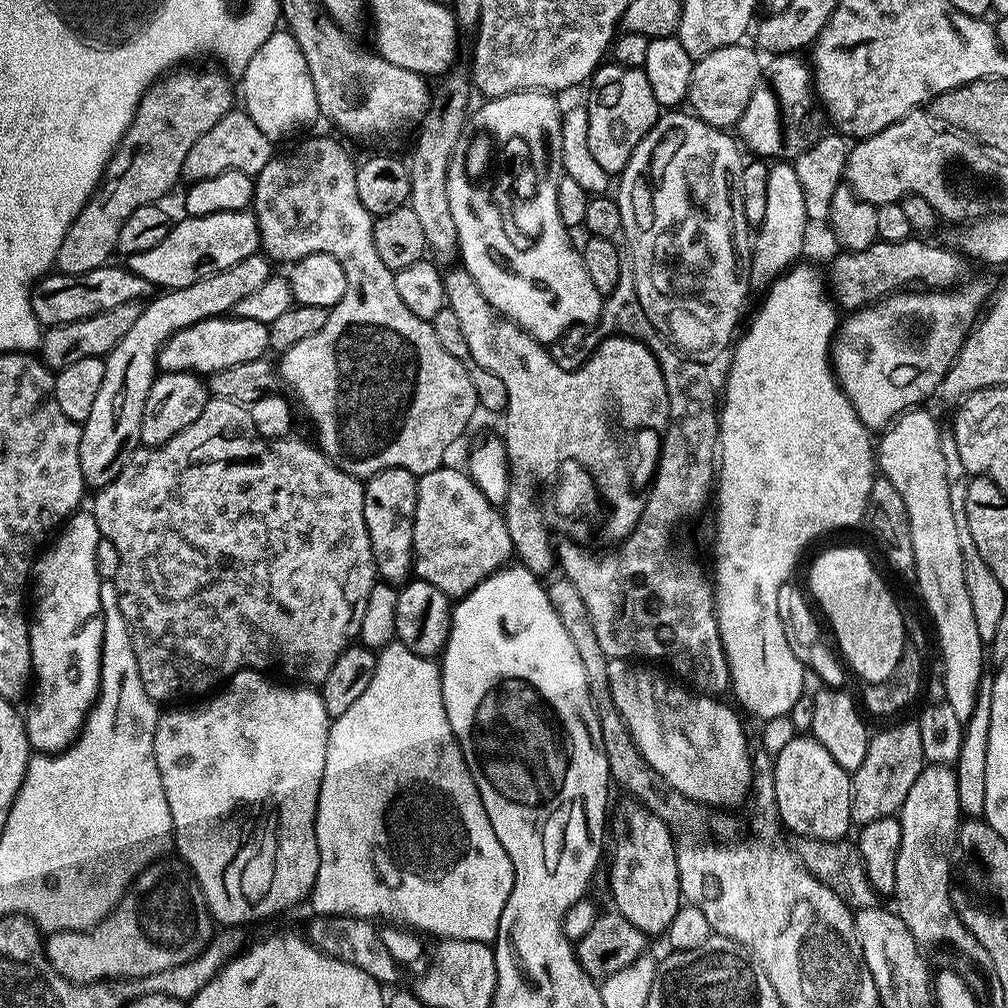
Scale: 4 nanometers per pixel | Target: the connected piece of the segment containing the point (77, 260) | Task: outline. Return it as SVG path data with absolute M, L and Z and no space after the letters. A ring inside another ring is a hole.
M180 66L152 81L144 92L144 96L136 106L130 126L120 143L117 144L111 160L104 168L104 175L92 197L83 210L75 216L72 224L62 238L62 246L56 255L55 267L66 274L82 274L86 270L103 268L109 263L112 251L116 248L116 239L120 236L120 227L131 221L134 210L147 204L156 204L179 181L184 169L184 159L190 146L206 132L218 118L233 111L232 84L223 71L195 72L192 66Z

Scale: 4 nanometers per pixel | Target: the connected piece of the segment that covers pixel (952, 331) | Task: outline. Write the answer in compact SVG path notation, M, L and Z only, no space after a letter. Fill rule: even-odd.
M964 282L947 290L893 292L862 308L849 311L848 317L839 321L838 331L832 341L830 363L836 380L840 383L840 389L854 406L865 428L883 429L892 423L897 414L923 405L920 403L931 392L933 395L939 389L944 373L951 366L956 351L964 343L964 337L976 323L978 313L986 300L986 292L984 296L978 285L968 283Z

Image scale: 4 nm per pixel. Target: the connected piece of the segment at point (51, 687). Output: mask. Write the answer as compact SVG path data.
M77 510L64 521L55 539L37 555L30 573L30 584L33 589L36 587L37 596L36 609L31 609L30 612L28 630L32 659L31 679L34 683L30 688L30 699L27 701L28 713L25 711L22 719L29 745L40 754L67 752L76 743L76 738L89 712L92 711L93 704L96 703L96 695L100 692L104 607L100 597L102 581L94 562L94 550L98 550L100 539L102 537L98 530L98 522L92 517L91 511Z

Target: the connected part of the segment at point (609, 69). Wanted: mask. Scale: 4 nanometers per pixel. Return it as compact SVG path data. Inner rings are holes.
M615 62L601 63L592 74L586 107L590 118L590 154L598 166L610 174L619 174L630 162L638 142L662 115L662 109L650 90L643 68L623 68Z

